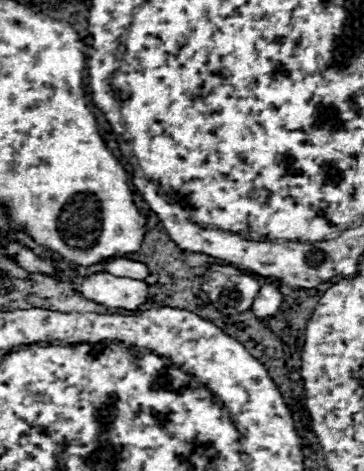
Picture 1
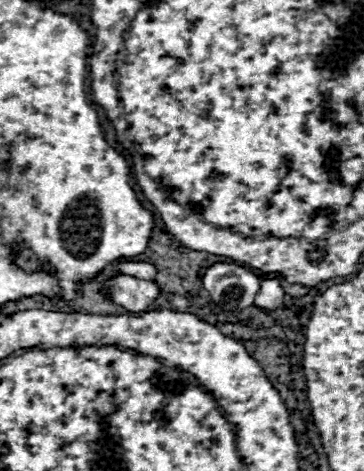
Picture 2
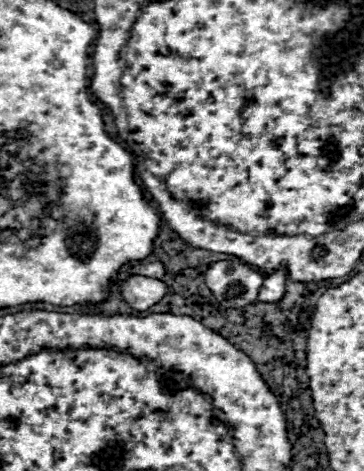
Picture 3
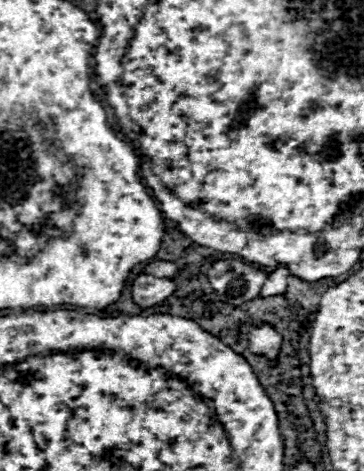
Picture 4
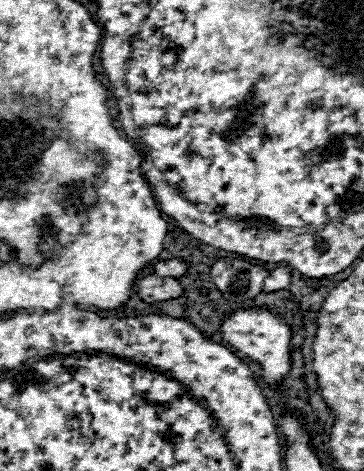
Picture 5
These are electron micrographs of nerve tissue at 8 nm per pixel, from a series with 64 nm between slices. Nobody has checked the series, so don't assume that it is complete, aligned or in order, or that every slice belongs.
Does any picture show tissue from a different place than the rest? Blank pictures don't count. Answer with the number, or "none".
none

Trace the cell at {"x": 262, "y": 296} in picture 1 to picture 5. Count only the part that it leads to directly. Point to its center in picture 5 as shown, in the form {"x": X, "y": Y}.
{"x": 280, "y": 279}

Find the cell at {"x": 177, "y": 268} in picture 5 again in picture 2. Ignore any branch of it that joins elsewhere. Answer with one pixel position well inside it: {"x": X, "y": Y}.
{"x": 138, "y": 270}

